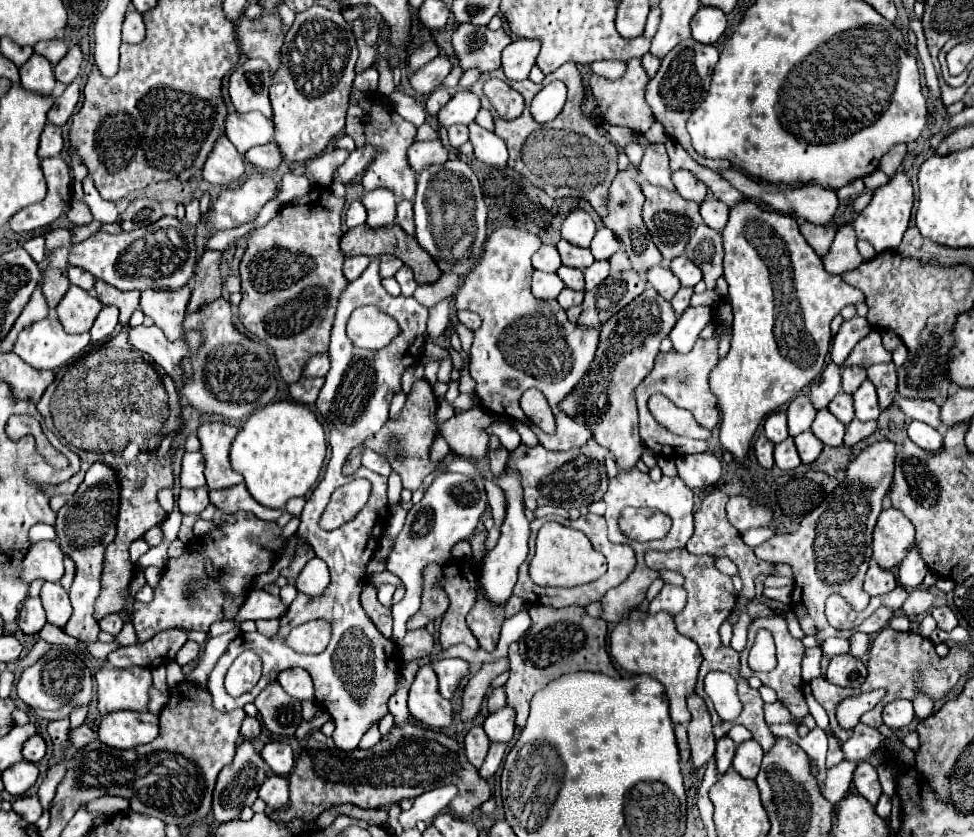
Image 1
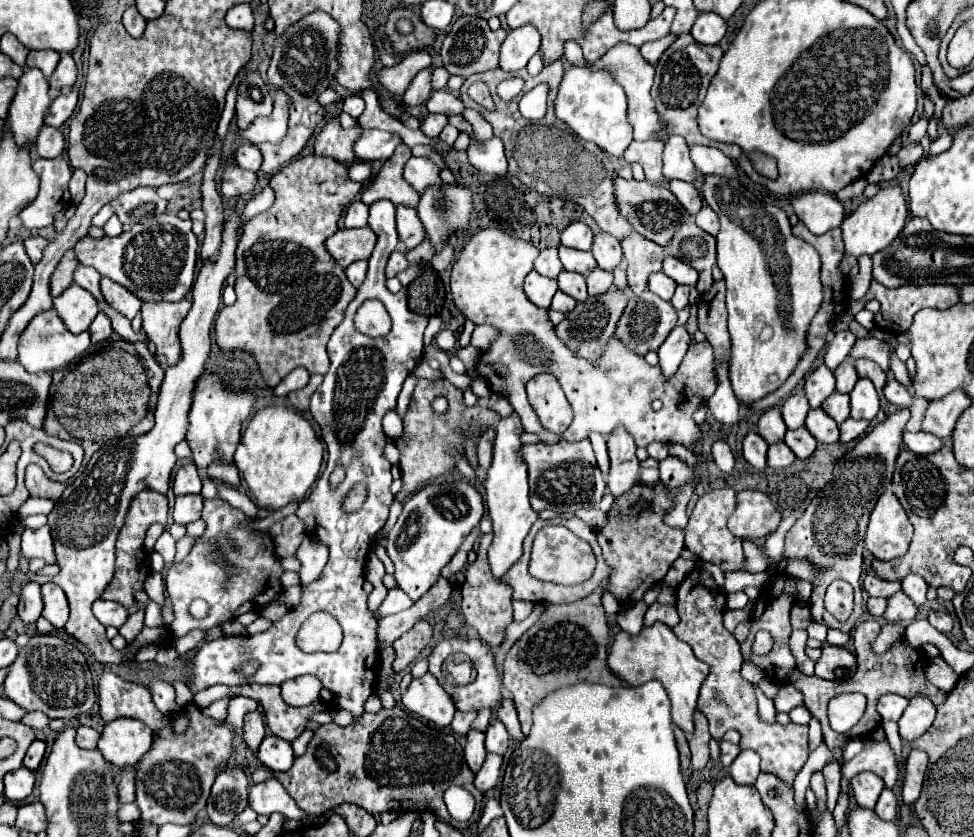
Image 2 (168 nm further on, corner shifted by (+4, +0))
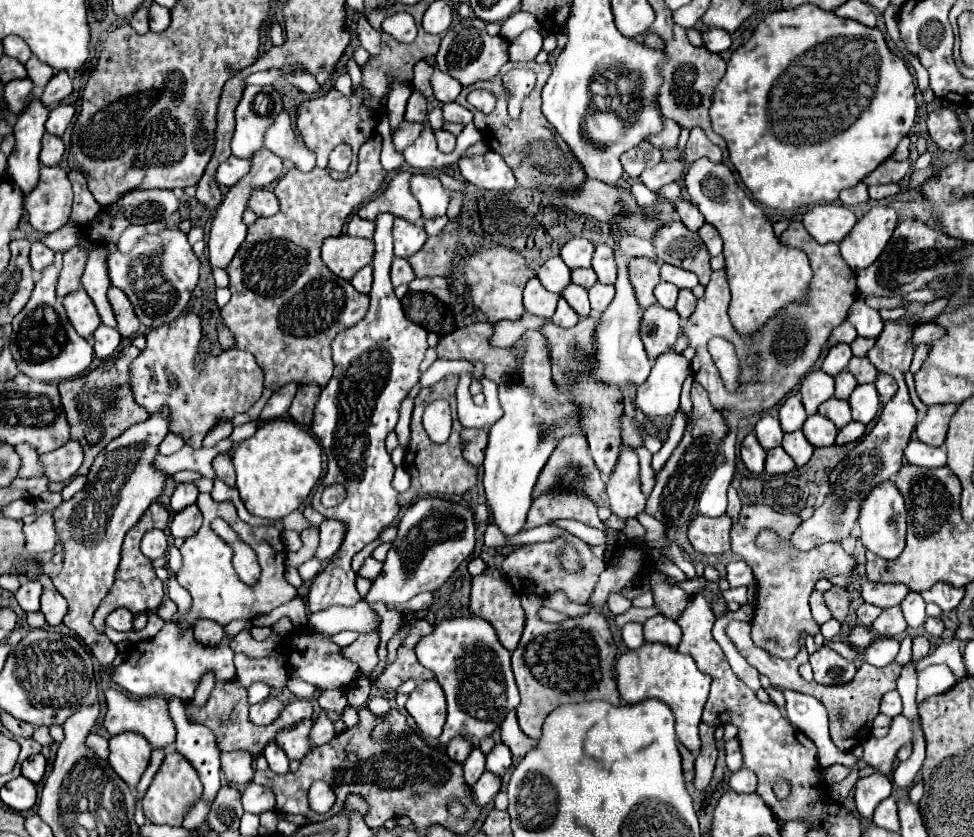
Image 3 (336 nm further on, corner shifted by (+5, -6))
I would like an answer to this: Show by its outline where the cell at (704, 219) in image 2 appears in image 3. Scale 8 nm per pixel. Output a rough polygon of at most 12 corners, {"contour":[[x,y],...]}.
{"contour":[[710,223],[698,231],[712,257],[722,253],[722,239]]}

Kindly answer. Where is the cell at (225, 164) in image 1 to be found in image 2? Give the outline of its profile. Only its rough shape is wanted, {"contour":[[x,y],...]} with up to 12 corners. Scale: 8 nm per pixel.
{"contour":[[235,161],[221,175],[221,195],[249,195],[257,175]]}

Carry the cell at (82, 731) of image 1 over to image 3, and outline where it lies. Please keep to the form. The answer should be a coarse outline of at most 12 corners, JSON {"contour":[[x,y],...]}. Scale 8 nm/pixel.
{"contour":[[90,733],[86,745],[100,755],[108,757],[108,739]]}

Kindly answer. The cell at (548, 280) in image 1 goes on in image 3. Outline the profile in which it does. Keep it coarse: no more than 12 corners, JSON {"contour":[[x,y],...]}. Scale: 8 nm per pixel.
{"contour":[[534,277],[524,289],[524,309],[550,319],[558,297]]}

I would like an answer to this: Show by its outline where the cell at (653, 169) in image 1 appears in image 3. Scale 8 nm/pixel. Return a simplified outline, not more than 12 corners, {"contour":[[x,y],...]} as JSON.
{"contour":[[644,141],[626,151],[622,161],[630,177],[660,163],[662,153]]}

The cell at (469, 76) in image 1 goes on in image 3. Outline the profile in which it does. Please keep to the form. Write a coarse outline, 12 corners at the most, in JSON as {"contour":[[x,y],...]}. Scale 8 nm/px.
{"contour":[[440,69],[432,73],[434,97],[452,103],[462,85]]}

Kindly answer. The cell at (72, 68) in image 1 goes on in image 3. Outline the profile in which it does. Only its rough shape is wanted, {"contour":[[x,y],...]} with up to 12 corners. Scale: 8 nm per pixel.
{"contour":[[58,71],[40,95],[44,107],[54,107],[72,93],[66,71]]}

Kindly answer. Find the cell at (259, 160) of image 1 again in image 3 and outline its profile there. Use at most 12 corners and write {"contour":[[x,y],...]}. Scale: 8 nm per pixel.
{"contour":[[230,155],[216,171],[218,185],[232,187],[248,171],[250,161]]}

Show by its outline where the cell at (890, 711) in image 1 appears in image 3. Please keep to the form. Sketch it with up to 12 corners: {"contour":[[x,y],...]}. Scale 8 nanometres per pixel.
{"contour":[[898,691],[882,697],[880,713],[894,717],[902,713]]}

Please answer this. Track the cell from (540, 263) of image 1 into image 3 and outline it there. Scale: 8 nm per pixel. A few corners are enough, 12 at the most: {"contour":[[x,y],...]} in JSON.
{"contour":[[550,257],[538,271],[540,283],[562,295],[570,269],[560,257]]}

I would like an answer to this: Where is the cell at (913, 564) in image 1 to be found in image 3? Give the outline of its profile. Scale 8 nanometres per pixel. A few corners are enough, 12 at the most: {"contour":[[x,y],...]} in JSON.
{"contour":[[920,593],[902,601],[908,627],[916,629],[926,621],[926,603]]}

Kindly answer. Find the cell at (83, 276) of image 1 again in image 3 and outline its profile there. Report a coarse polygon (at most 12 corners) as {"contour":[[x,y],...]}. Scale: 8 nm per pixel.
{"contour":[[108,249],[88,255],[82,287],[94,301],[102,323],[114,327],[108,303]]}

